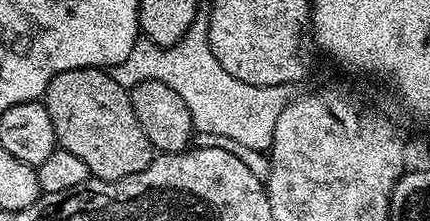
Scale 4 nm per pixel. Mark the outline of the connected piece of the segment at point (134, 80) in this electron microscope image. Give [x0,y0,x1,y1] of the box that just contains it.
[112,16,292,150]

